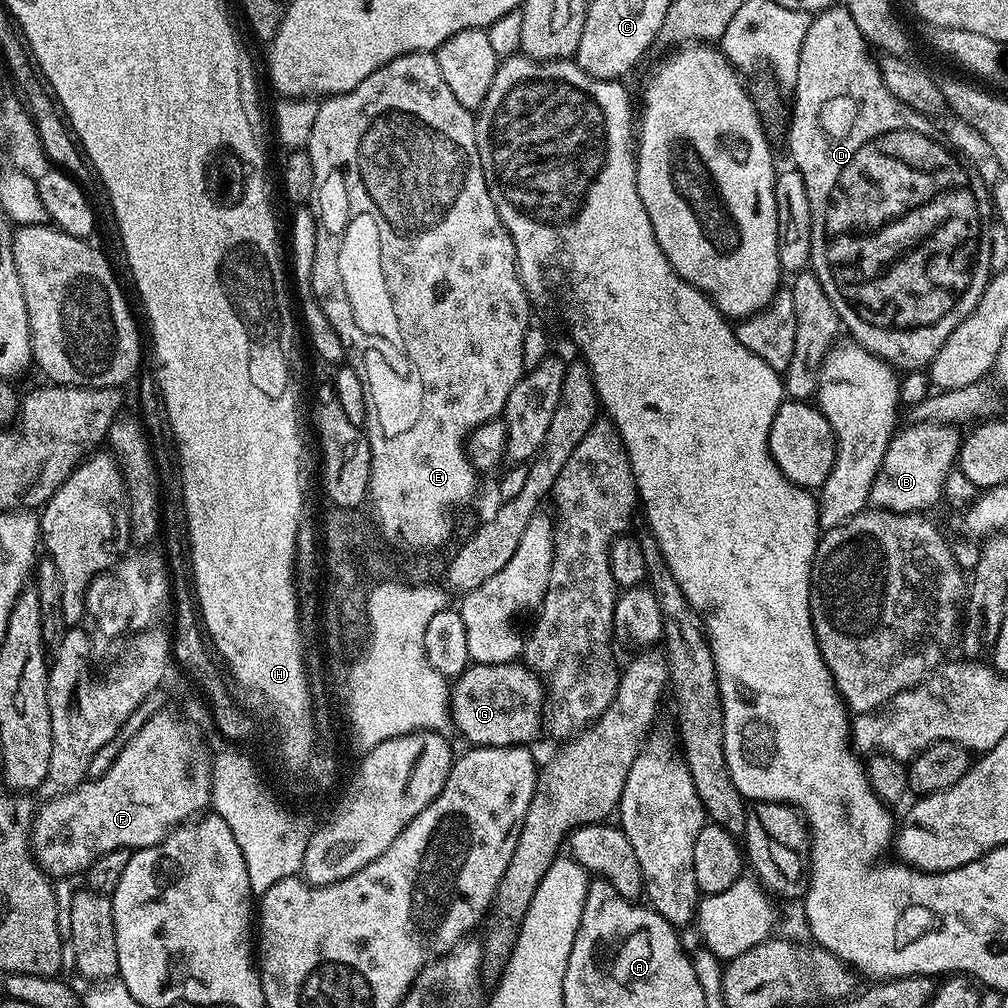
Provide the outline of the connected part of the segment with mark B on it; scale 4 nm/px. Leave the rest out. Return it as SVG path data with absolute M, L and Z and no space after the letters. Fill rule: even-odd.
M912 424L908 428L901 427L893 436L886 450L886 458L882 458L882 466L874 478L871 503L887 512L919 512L927 513L936 503L941 503L944 494L944 483L954 471L960 455L962 432L951 424Z

